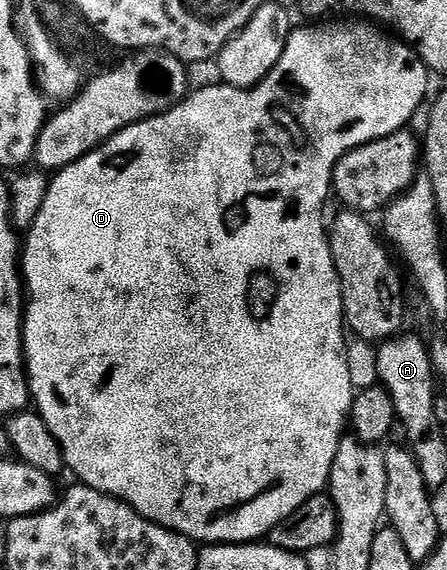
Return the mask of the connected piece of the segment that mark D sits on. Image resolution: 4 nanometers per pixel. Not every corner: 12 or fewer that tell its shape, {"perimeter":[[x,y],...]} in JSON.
{"perimeter":[[293,28],[49,180],[77,482],[267,538],[352,411],[324,209],[430,71]]}

